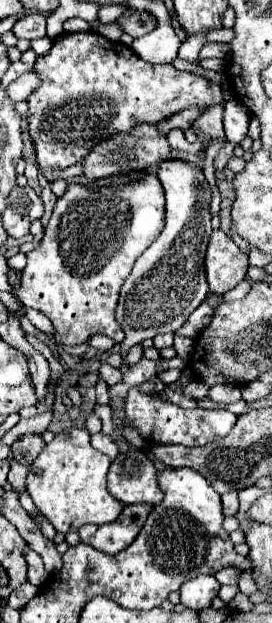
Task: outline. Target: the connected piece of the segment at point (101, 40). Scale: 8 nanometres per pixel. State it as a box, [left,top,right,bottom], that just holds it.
[27,31,223,169]

